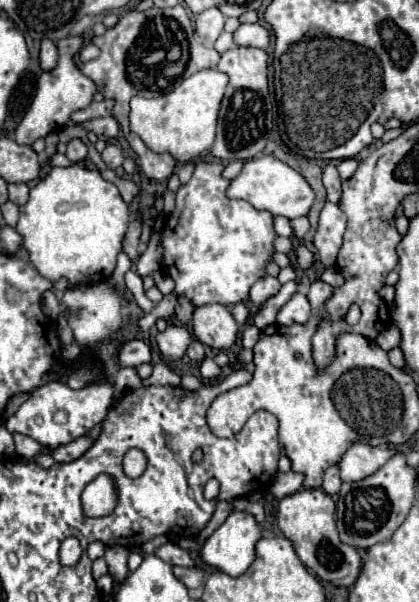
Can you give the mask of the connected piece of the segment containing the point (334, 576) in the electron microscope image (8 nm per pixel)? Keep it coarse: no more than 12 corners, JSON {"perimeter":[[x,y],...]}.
{"perimeter":[[320,488],[280,500],[278,526],[320,580],[352,586],[362,560]]}

